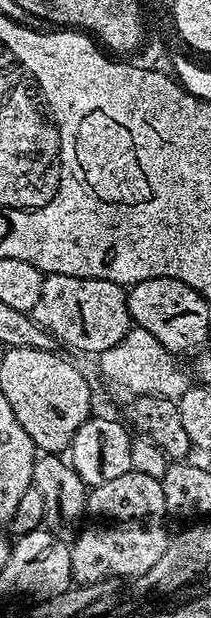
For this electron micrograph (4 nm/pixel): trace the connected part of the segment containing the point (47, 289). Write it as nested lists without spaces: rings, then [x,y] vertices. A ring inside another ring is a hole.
[[[45,274],[42,281],[42,293],[30,313],[32,319],[42,329],[46,329],[56,339],[57,344],[73,347],[76,351],[85,351],[92,357],[98,357],[106,349],[114,349],[122,337],[132,330],[134,324],[128,312],[128,292],[121,284],[105,279],[83,279],[69,275]]]

